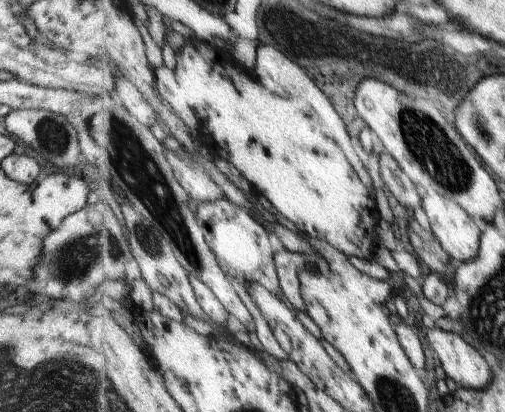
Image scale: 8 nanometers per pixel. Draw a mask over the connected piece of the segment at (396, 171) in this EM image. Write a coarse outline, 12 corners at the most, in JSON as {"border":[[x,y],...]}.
{"border":[[391,153],[379,156],[381,180],[401,205],[422,206],[423,190]]}

